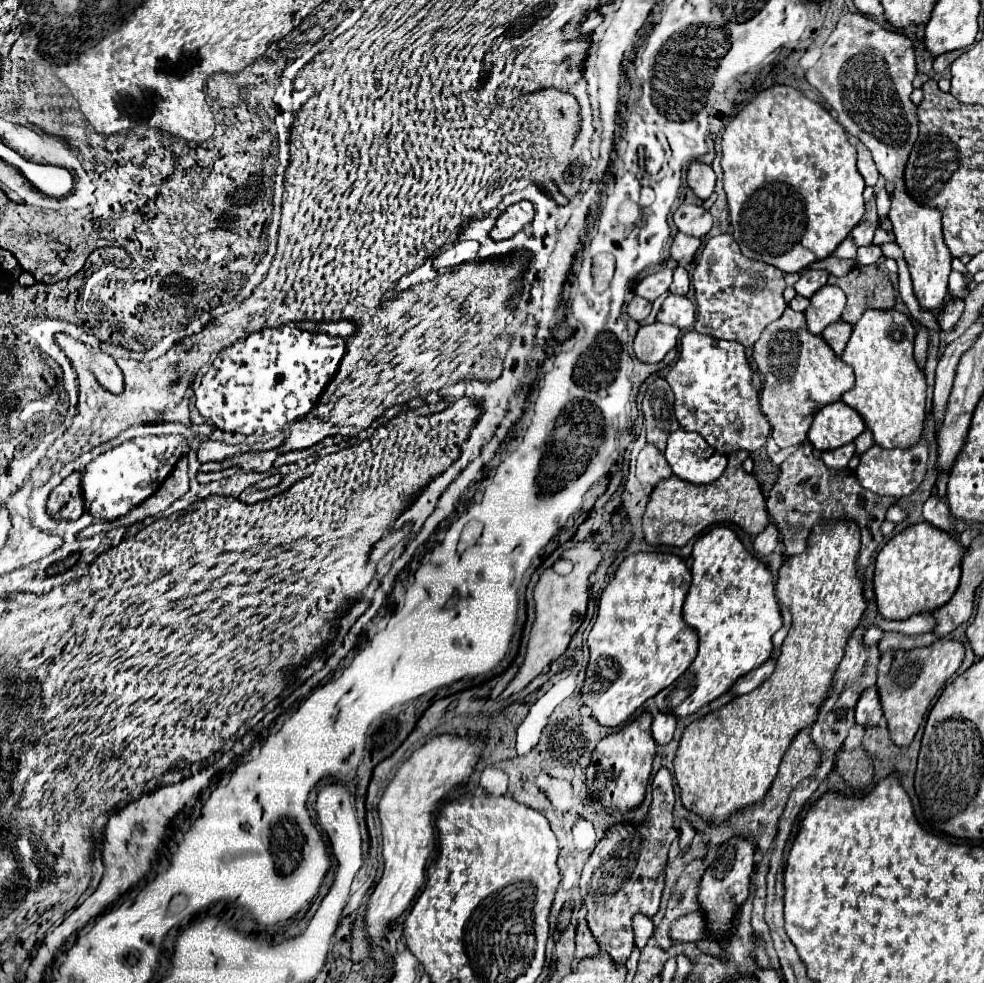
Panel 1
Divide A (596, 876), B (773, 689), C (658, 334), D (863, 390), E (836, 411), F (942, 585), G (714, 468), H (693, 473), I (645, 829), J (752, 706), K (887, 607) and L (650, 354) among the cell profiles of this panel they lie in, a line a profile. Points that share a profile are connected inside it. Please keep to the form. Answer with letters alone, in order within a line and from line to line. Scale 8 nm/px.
A I
B J
C L
D
E
F K
G H

